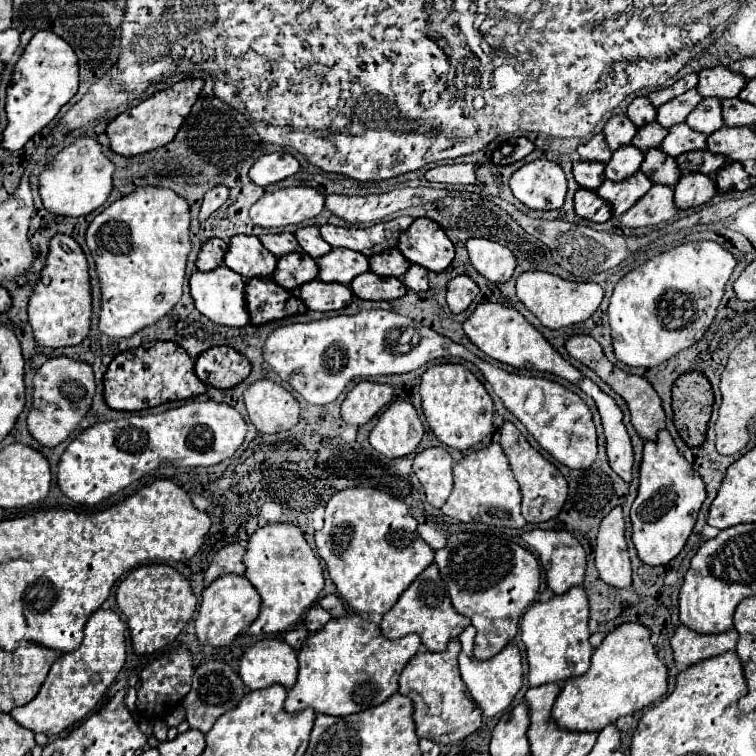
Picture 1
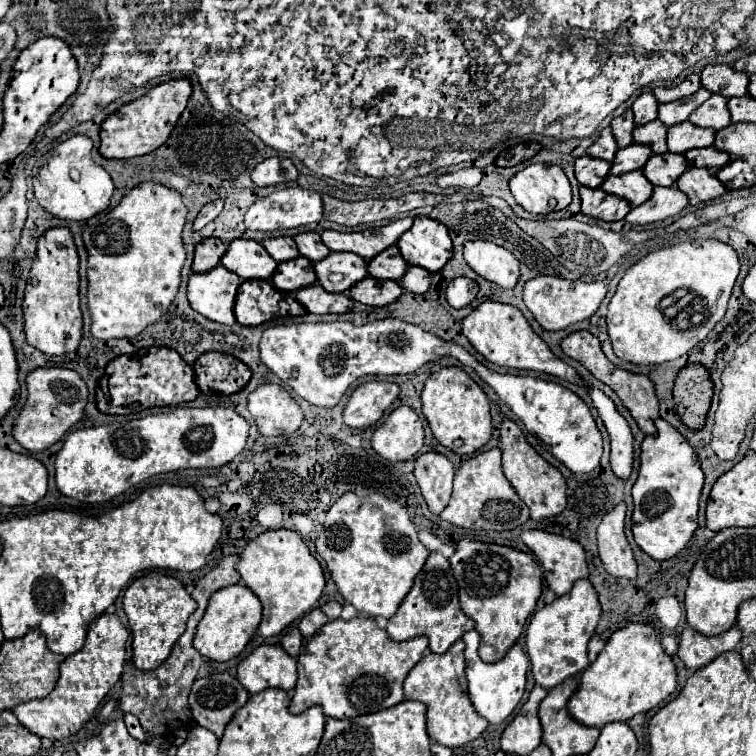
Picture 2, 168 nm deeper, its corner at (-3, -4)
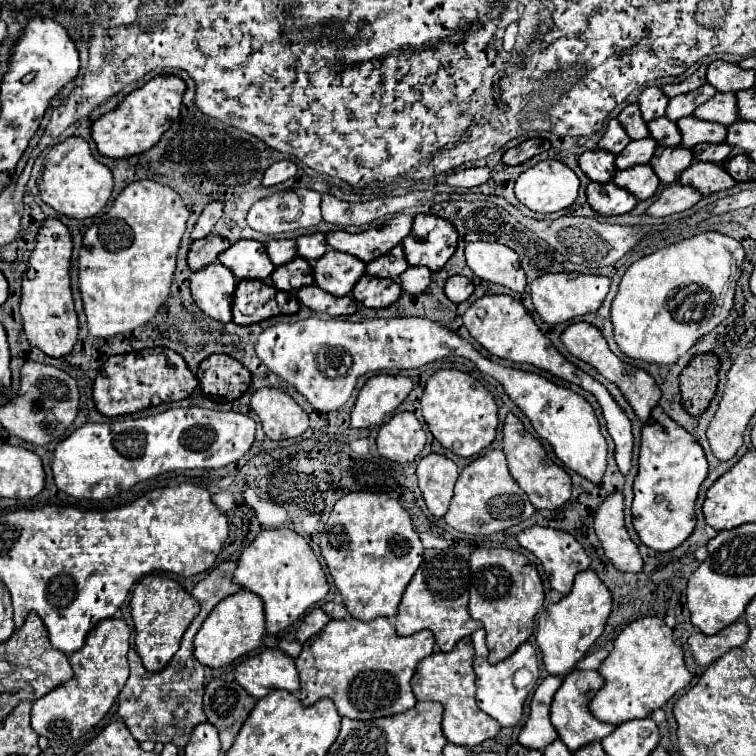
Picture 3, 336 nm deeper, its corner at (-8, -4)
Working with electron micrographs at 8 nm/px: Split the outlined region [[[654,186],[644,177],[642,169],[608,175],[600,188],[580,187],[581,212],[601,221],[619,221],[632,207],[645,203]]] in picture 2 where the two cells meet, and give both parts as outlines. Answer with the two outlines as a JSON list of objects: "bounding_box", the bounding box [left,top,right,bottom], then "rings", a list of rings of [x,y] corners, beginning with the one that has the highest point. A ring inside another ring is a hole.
[{"bounding_box":[600,169,653,207],"rings":[[[642,169],[621,175],[609,174],[600,187],[606,193],[626,199],[632,207],[645,203],[653,194],[653,188],[647,177],[644,177]]]},{"bounding_box":[580,186,632,222],"rings":[[[584,186],[580,187],[580,205],[584,215],[605,222],[619,221],[632,209],[626,199],[606,193],[600,188]]]}]

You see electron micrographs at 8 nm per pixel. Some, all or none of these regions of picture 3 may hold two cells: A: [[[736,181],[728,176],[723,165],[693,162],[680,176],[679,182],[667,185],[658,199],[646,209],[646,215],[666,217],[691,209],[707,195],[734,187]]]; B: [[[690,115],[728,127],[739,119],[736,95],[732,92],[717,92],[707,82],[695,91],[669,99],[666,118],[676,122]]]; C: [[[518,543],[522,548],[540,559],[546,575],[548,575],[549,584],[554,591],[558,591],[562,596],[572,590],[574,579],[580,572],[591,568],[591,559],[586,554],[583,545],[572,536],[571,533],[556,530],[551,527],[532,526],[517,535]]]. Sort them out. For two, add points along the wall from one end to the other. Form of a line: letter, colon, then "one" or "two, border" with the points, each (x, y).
A: two, border (678, 182), (692, 186), (703, 196)
B: two, border (716, 91), (710, 98), (702, 102), (693, 111), (693, 114)
C: one

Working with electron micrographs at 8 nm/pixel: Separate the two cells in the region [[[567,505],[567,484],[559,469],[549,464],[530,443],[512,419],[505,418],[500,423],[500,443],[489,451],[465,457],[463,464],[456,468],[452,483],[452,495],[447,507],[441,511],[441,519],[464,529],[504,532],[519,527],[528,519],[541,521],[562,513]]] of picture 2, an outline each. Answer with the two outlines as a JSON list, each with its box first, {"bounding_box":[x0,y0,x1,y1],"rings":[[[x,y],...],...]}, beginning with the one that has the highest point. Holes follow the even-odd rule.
[{"bounding_box":[498,418,567,522],"rings":[[[505,418],[500,423],[498,449],[502,454],[502,471],[512,489],[515,489],[519,498],[527,504],[530,519],[538,522],[562,513],[567,505],[567,484],[563,474],[531,447],[523,431],[512,419]]]},{"bounding_box":[440,447,530,532],"rings":[[[492,447],[489,451],[483,451],[478,455],[465,457],[463,464],[456,468],[452,483],[452,495],[447,507],[440,513],[441,519],[451,525],[464,529],[477,529],[494,532],[504,532],[523,525],[530,519],[527,504],[519,498],[511,483],[502,471],[502,454],[498,447]]]}]

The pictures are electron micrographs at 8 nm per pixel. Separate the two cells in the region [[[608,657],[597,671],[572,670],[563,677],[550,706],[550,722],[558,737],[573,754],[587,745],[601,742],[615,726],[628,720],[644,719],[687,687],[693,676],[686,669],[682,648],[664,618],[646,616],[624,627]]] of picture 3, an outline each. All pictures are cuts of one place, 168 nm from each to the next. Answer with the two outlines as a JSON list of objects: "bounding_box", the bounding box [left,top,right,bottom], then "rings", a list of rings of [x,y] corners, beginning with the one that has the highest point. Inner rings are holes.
[{"bounding_box":[588,614,693,726],"rings":[[[655,614],[626,625],[613,646],[614,649],[597,669],[604,686],[588,705],[589,712],[598,721],[618,726],[628,720],[649,717],[693,679],[686,669],[682,648],[675,641],[672,629],[664,618]]]},{"bounding_box":[550,669,614,754],"rings":[[[576,669],[572,670],[567,677],[563,677],[560,688],[554,694],[550,706],[550,722],[556,729],[559,739],[564,742],[564,745],[566,745],[573,754],[583,748],[587,748],[587,745],[601,742],[614,731],[614,725],[598,721],[588,710],[589,702],[603,686],[604,682],[598,674],[598,671],[580,671],[580,669]]]}]

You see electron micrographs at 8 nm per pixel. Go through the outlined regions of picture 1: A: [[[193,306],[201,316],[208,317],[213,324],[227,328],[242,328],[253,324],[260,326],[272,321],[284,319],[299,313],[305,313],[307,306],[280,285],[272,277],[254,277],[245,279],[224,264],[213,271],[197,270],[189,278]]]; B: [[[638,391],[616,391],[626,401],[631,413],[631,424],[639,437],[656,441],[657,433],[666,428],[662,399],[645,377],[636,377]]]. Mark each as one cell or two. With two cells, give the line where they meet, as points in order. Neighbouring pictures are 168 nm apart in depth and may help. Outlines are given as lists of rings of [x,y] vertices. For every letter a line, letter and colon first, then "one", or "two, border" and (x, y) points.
A: two, border (246, 279), (244, 296), (250, 323)
B: one

